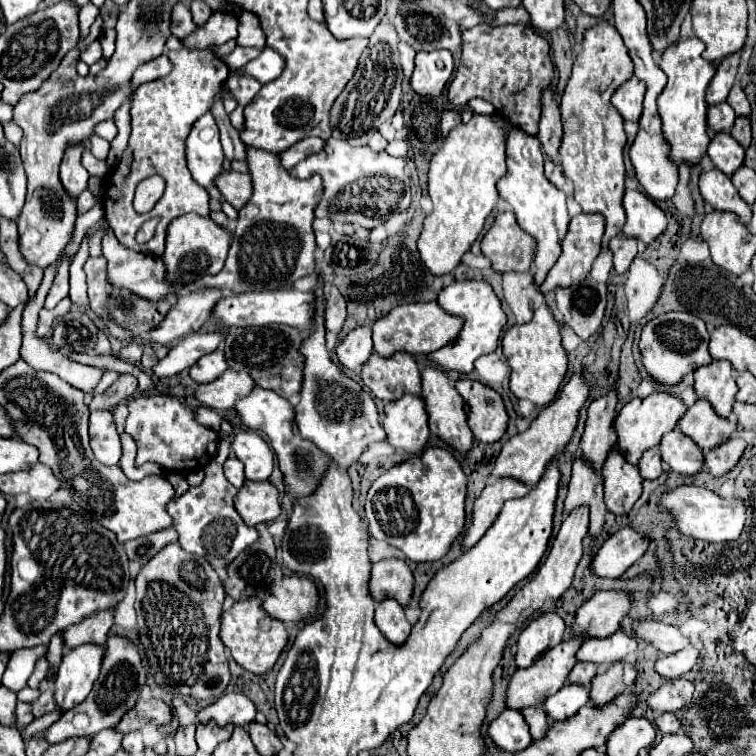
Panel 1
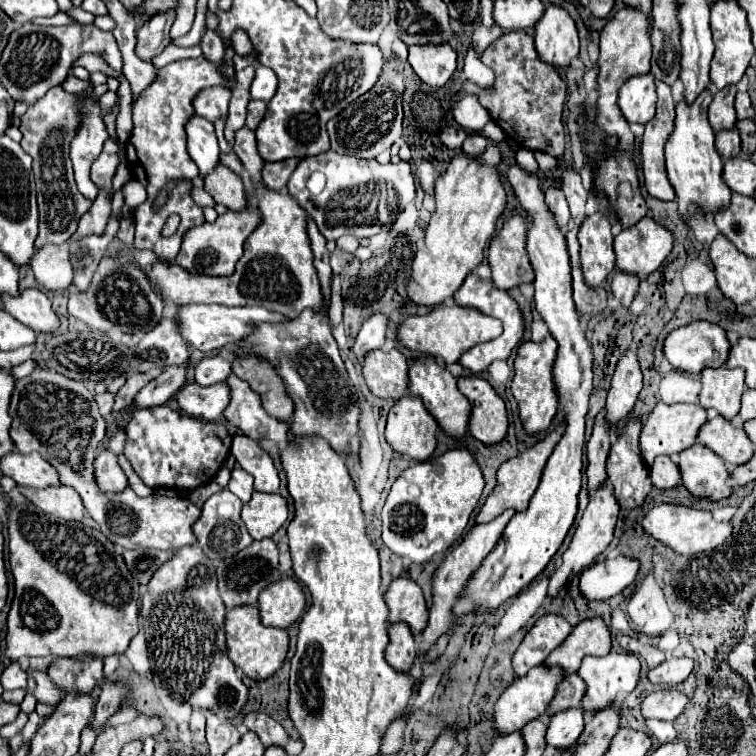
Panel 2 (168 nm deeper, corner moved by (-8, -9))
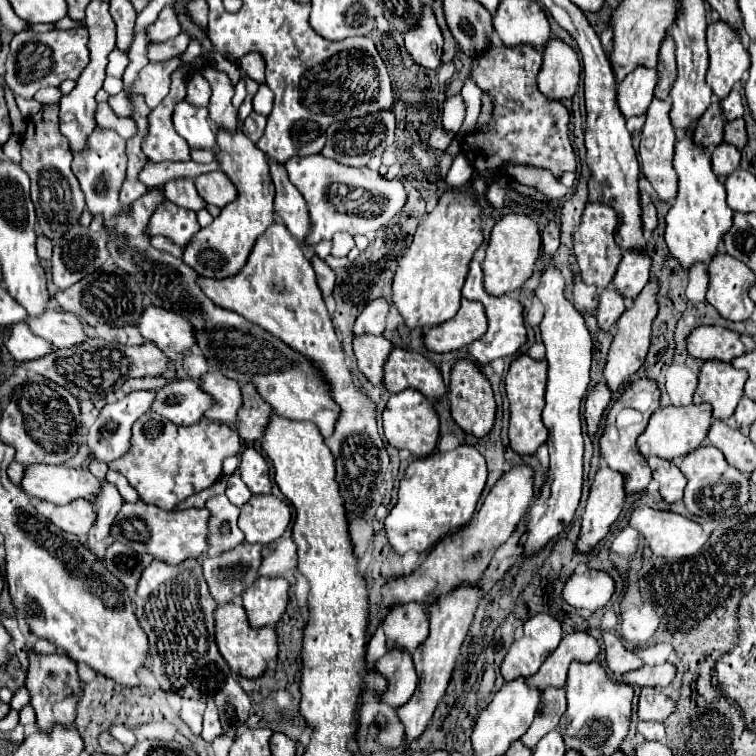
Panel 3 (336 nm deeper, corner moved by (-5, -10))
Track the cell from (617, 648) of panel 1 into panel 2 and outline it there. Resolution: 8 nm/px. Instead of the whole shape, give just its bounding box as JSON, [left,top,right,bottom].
[579,653,641,713]

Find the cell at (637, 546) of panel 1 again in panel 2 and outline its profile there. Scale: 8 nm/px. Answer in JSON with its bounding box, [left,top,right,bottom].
[579,553,637,599]

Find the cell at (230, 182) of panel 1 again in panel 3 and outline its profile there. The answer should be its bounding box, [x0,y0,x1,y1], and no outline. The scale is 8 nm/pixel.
[194,170,236,208]

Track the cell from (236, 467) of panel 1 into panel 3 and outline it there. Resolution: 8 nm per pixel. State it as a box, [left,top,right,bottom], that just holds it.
[226,472,252,506]

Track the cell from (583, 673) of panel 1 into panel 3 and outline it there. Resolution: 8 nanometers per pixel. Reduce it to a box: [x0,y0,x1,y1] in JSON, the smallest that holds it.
[520,688,566,750]

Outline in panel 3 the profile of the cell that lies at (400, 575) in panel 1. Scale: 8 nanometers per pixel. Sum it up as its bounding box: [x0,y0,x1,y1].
[382,602,428,654]

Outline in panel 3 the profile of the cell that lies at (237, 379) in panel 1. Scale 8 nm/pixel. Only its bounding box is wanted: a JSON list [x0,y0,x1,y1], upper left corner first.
[150,380,212,426]

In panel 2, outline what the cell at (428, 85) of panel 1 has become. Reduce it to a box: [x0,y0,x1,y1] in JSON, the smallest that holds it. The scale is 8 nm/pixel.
[409,45,457,87]

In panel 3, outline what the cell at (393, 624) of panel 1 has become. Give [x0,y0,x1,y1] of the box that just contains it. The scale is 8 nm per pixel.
[374,650,418,708]

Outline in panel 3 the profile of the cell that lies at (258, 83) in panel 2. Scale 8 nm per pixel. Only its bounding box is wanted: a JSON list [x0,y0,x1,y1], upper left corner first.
[254,84,272,116]

